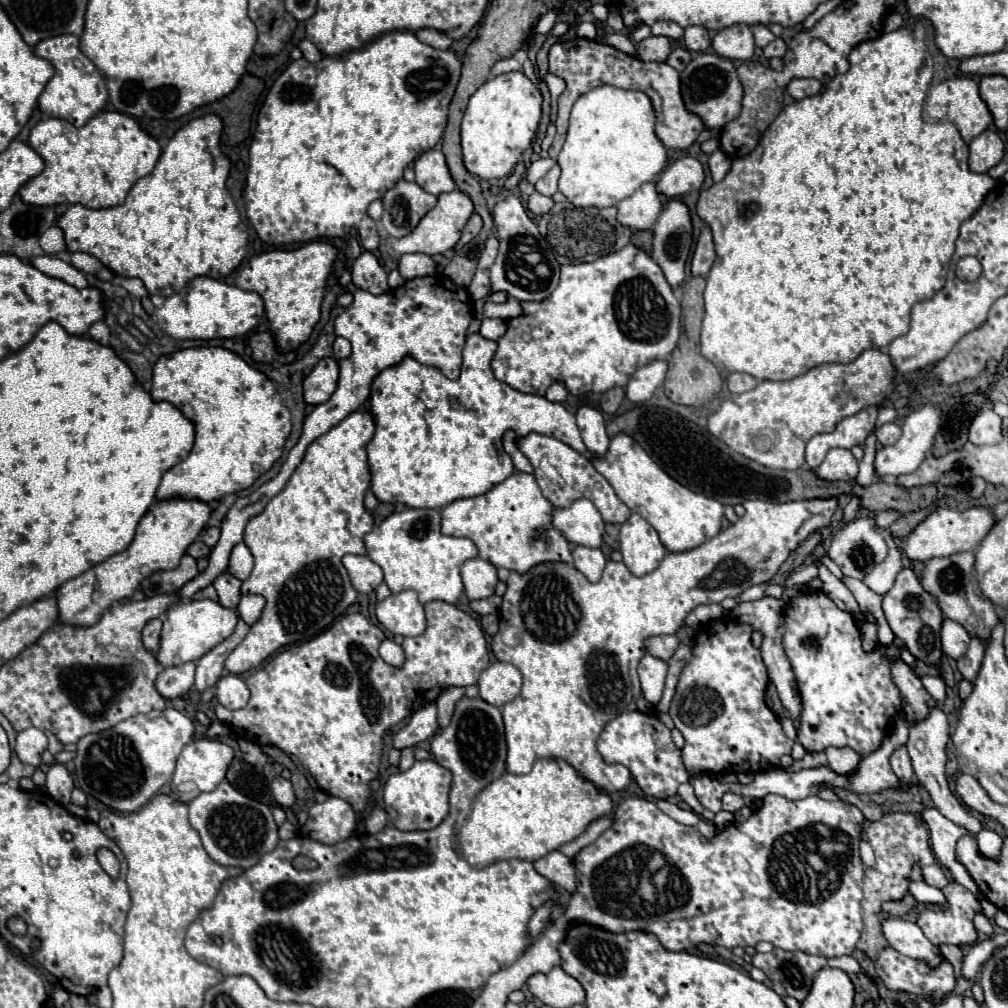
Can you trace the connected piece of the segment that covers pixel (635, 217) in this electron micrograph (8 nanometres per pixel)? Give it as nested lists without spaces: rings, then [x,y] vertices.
[[[644,183],[634,195],[618,203],[618,223],[628,229],[652,229],[662,211],[654,183]]]

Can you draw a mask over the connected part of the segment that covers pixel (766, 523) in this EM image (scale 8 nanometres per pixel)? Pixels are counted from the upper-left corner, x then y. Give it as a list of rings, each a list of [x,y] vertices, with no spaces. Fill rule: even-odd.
[[[810,499],[810,501],[790,501],[790,503],[770,503],[770,501],[746,501],[744,503],[746,507],[746,515],[740,517],[736,523],[732,523],[728,529],[722,529],[716,537],[712,537],[710,541],[702,543],[700,547],[692,549],[692,551],[684,551],[684,553],[666,553],[666,557],[660,561],[660,565],[648,573],[648,575],[642,575],[642,577],[636,577],[632,575],[624,563],[614,563],[614,561],[608,561],[606,563],[606,569],[604,569],[604,575],[598,583],[590,583],[584,575],[576,573],[576,571],[568,571],[568,565],[564,563],[542,563],[542,565],[536,565],[534,569],[530,569],[528,573],[510,573],[506,585],[506,593],[504,593],[504,601],[502,601],[502,611],[500,611],[500,633],[492,637],[492,653],[496,655],[496,659],[502,659],[504,663],[512,663],[514,667],[520,669],[522,677],[524,677],[524,685],[522,685],[522,691],[520,695],[506,703],[504,709],[502,709],[502,715],[504,715],[504,725],[506,725],[506,745],[508,745],[508,757],[506,757],[506,771],[508,773],[514,773],[514,775],[522,775],[522,773],[530,773],[532,765],[536,759],[542,759],[542,757],[558,757],[558,759],[564,759],[566,763],[570,763],[580,777],[584,777],[586,781],[594,783],[594,787],[598,791],[606,791],[606,793],[614,793],[614,791],[622,791],[630,781],[630,771],[626,767],[622,767],[621,764],[608,764],[602,761],[602,755],[598,753],[596,749],[596,739],[598,735],[602,733],[604,725],[608,721],[612,721],[618,713],[622,713],[624,709],[628,711],[632,707],[632,679],[630,679],[630,667],[638,665],[638,661],[644,657],[646,653],[646,647],[644,647],[644,641],[648,637],[656,637],[656,635],[664,635],[664,633],[676,633],[676,629],[682,625],[684,617],[696,609],[698,605],[706,605],[706,603],[720,603],[722,599],[726,597],[738,597],[744,589],[748,589],[750,585],[760,585],[760,583],[768,583],[774,573],[780,569],[780,565],[786,561],[786,557],[790,555],[790,551],[794,551],[810,533],[814,533],[816,529],[822,529],[830,523],[830,517],[834,515],[836,511],[836,499]],[[506,627],[516,627],[520,629],[520,643],[510,647],[502,641],[502,631]]]

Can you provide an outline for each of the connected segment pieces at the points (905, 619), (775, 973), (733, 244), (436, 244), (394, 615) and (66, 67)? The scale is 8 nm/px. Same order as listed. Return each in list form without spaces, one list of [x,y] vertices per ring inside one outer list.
[[[902,569],[896,577],[894,587],[884,595],[882,609],[886,613],[886,621],[896,637],[900,637],[908,651],[930,665],[938,665],[942,657],[942,645],[940,645],[940,629],[942,629],[942,611],[936,603],[936,597],[928,591],[924,591],[918,575],[912,569]]]
[[[772,949],[770,953],[756,953],[752,965],[766,973],[766,977],[772,981],[772,989],[778,995],[790,995],[804,1001],[812,987],[814,975],[826,967],[826,959],[806,955],[802,951]]]
[[[916,23],[912,27],[896,29],[892,33],[884,33],[878,39],[870,39],[870,41],[864,41],[864,43],[856,45],[852,49],[850,57],[848,57],[850,69],[844,75],[834,77],[818,95],[806,97],[802,101],[796,101],[796,103],[784,107],[784,111],[764,131],[758,147],[750,155],[746,155],[742,159],[734,159],[728,175],[720,183],[714,183],[710,189],[700,191],[700,197],[698,197],[698,203],[696,203],[696,211],[698,211],[700,219],[710,225],[712,237],[714,237],[714,251],[716,251],[716,261],[714,261],[710,273],[706,275],[706,289],[704,289],[706,313],[704,313],[704,319],[702,319],[702,333],[700,333],[700,351],[702,351],[702,357],[706,357],[710,363],[722,365],[730,373],[732,371],[740,371],[740,373],[748,373],[748,375],[752,375],[756,379],[768,379],[768,381],[788,381],[788,379],[794,379],[794,377],[802,375],[804,369],[812,369],[814,365],[822,365],[822,363],[850,363],[862,351],[866,351],[866,349],[880,349],[880,347],[888,345],[890,341],[894,341],[896,337],[906,335],[908,333],[908,325],[910,325],[910,309],[912,309],[912,305],[918,303],[918,301],[930,299],[934,293],[938,293],[944,287],[948,265],[950,265],[950,259],[954,255],[954,241],[958,237],[958,229],[960,229],[962,221],[970,219],[974,215],[974,211],[980,209],[986,193],[996,185],[996,181],[990,175],[974,175],[968,169],[968,163],[966,163],[968,161],[968,145],[962,141],[962,137],[960,137],[958,129],[954,129],[954,125],[950,125],[950,123],[926,123],[922,119],[922,103],[924,103],[926,91],[930,87],[930,81],[932,81],[932,61],[930,59],[932,57],[926,53],[926,47],[924,47],[924,27],[920,23]]]
[[[458,189],[456,191],[450,191],[450,193],[442,193],[438,197],[436,207],[430,209],[420,219],[420,223],[416,225],[416,229],[412,233],[408,233],[406,237],[400,237],[400,239],[394,239],[392,241],[392,249],[398,255],[406,255],[406,253],[426,253],[426,255],[446,253],[446,251],[454,249],[454,245],[458,243],[460,233],[462,233],[462,227],[466,225],[466,221],[470,219],[472,213],[474,213],[474,205],[472,205],[472,201],[470,201],[468,195],[458,193]]]
[[[402,591],[378,601],[376,619],[394,635],[416,637],[426,629],[424,607],[414,591]]]
[[[76,35],[48,37],[34,47],[34,53],[52,63],[54,67],[54,77],[48,81],[46,89],[38,99],[38,107],[44,115],[70,121],[74,127],[82,127],[104,109],[108,101],[104,77],[98,73],[94,63],[80,51],[80,39]]]

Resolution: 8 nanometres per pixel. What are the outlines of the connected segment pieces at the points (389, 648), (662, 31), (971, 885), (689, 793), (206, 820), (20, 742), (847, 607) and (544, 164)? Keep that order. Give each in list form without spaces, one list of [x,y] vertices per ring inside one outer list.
[[[386,639],[382,645],[380,645],[380,657],[392,665],[392,667],[402,667],[404,665],[404,649],[400,645],[396,645],[394,641]]]
[[[656,21],[652,25],[652,35],[664,35],[668,39],[680,39],[682,33],[684,33],[684,29],[672,21]]]
[[[926,809],[922,815],[922,821],[928,825],[930,831],[930,843],[932,843],[932,851],[936,855],[936,859],[950,869],[954,881],[958,881],[960,885],[964,885],[966,889],[970,889],[976,897],[978,897],[983,913],[993,919],[998,911],[998,908],[990,903],[980,893],[980,889],[976,887],[976,883],[972,881],[970,873],[966,871],[964,865],[960,865],[954,857],[956,857],[956,841],[964,835],[962,827],[958,827],[956,823],[952,823],[950,819],[946,819],[938,809]]]
[[[682,783],[680,787],[678,787],[678,795],[698,813],[698,815],[702,815],[702,805],[698,803],[698,799],[696,799],[696,795],[694,795],[694,789],[692,789],[692,785],[690,783]]]
[[[222,781],[216,791],[200,793],[194,801],[188,803],[188,809],[190,809],[190,825],[198,831],[206,853],[208,853],[216,863],[220,863],[220,865],[224,865],[224,867],[248,869],[248,867],[256,865],[262,855],[270,853],[270,851],[276,847],[276,843],[278,843],[278,827],[276,827],[276,823],[274,823],[274,819],[272,819],[270,807],[264,805],[264,803],[260,803],[260,801],[254,801],[254,799],[242,795],[242,793],[238,793],[228,781]]]
[[[30,727],[30,729],[24,729],[24,731],[18,733],[14,751],[16,751],[16,755],[20,757],[22,763],[32,765],[32,767],[38,767],[38,765],[42,763],[40,757],[42,757],[42,753],[44,753],[46,745],[48,745],[46,735],[44,735],[40,729]]]
[[[816,561],[816,565],[818,565],[818,579],[822,581],[822,591],[824,591],[840,609],[844,609],[844,611],[848,611],[848,613],[858,613],[858,603],[856,603],[854,595],[850,593],[850,589],[848,589],[840,579],[836,579],[836,577],[828,571],[828,567],[826,567],[824,563]]]
[[[546,157],[546,159],[538,159],[538,161],[532,161],[526,169],[526,179],[528,183],[536,183],[546,171],[550,171],[554,167],[554,159]]]

